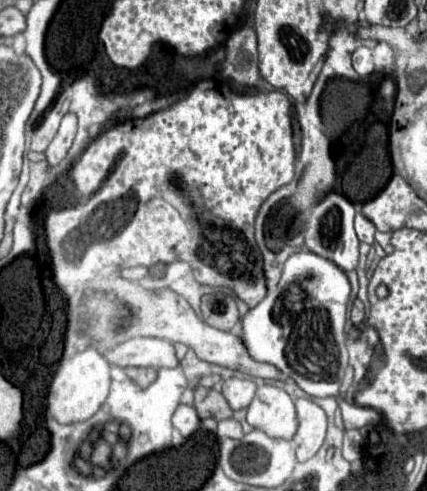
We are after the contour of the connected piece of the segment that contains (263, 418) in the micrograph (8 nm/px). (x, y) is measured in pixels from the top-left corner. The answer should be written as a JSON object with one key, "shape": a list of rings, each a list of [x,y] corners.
{"shape":[[[263,384],[247,408],[247,422],[271,438],[291,440],[297,432],[293,398],[273,384]]]}

